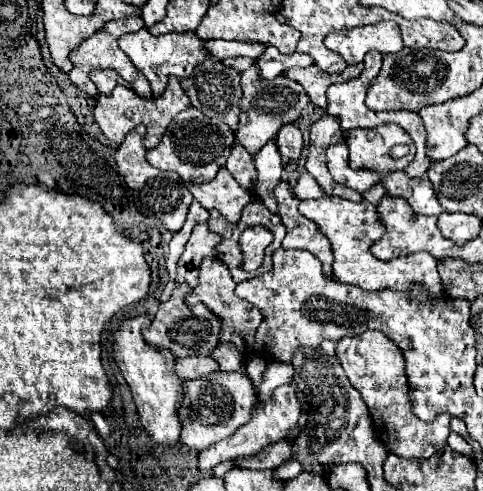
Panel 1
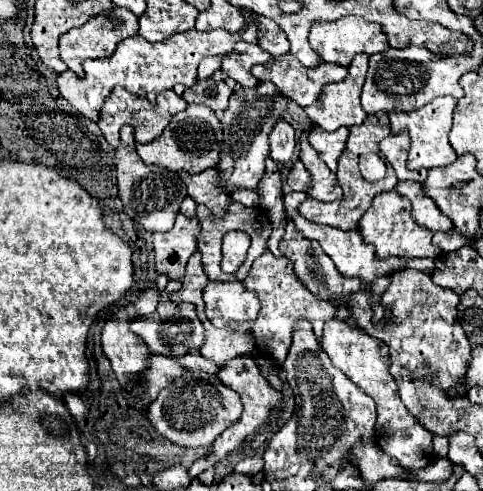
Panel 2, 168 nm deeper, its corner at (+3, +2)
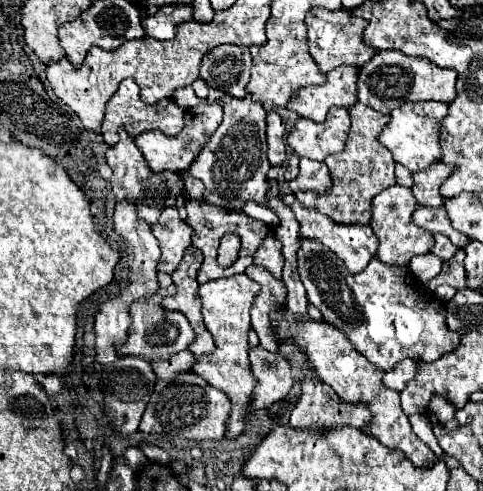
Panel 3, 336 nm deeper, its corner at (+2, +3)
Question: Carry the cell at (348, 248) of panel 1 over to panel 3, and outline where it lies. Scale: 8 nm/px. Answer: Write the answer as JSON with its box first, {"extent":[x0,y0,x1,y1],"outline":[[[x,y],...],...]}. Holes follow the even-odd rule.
{"extent":[288,197,378,273],"outline":[[[290,197],[288,201],[288,207],[294,211],[298,223],[300,223],[300,235],[302,237],[308,237],[308,239],[318,239],[320,243],[328,245],[346,265],[346,269],[350,273],[360,273],[366,269],[366,265],[370,263],[370,259],[376,255],[376,249],[378,249],[378,239],[374,237],[372,229],[368,225],[338,225],[334,221],[330,221],[330,217],[322,215],[322,213],[316,213],[316,211],[310,211],[310,209],[304,209],[300,205],[298,199]]]}

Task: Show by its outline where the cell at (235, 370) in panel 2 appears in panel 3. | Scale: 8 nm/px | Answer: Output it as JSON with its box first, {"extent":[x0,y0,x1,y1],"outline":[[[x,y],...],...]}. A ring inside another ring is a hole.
{"extent":[192,275,260,439],"outline":[[[232,275],[228,279],[212,279],[200,285],[200,291],[198,291],[198,295],[202,297],[204,325],[216,341],[216,351],[210,357],[200,357],[192,371],[202,375],[202,379],[206,379],[210,385],[216,385],[216,389],[222,389],[232,401],[232,411],[230,411],[230,421],[228,421],[228,431],[226,431],[228,439],[236,439],[246,429],[246,419],[250,415],[250,401],[252,401],[250,395],[254,391],[254,385],[258,385],[256,377],[252,375],[250,359],[248,359],[250,307],[258,291],[260,291],[260,285],[246,275]]]}

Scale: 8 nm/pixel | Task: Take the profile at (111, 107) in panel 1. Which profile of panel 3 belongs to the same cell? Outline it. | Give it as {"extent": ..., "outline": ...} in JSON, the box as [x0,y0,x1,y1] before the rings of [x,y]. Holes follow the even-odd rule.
{"extent":[102,79,184,145],"outline":[[[124,79],[120,83],[118,91],[106,103],[106,115],[104,115],[104,123],[102,123],[102,137],[108,145],[114,145],[118,141],[118,127],[124,127],[130,137],[138,137],[140,133],[154,131],[154,129],[160,129],[166,135],[178,135],[184,127],[184,111],[170,97],[166,97],[166,99],[154,103],[154,105],[144,103],[140,99],[138,85],[132,79]]]}

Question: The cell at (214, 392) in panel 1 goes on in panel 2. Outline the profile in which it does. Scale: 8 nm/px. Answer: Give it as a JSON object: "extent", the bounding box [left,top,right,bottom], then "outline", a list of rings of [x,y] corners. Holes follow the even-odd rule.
{"extent":[147,372,243,448],"outline":[[[187,372],[159,392],[157,400],[147,408],[147,420],[159,434],[169,438],[173,444],[199,448],[211,446],[223,430],[227,430],[233,422],[239,420],[241,412],[243,404],[235,390],[223,386],[221,380],[217,380],[213,374]]]}

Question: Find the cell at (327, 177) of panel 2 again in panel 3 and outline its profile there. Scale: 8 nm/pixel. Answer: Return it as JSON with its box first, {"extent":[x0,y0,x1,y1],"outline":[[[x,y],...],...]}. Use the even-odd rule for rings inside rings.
{"extent":[288,157,332,195],"outline":[[[300,157],[300,173],[288,185],[290,185],[292,193],[314,191],[318,195],[326,195],[332,189],[332,177],[324,163],[312,161],[308,157]]]}

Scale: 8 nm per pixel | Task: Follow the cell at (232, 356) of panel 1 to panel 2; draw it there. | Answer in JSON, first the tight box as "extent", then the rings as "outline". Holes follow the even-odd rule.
{"extent":[179,350,219,374],"outline":[[[191,350],[189,354],[181,356],[179,362],[181,362],[181,366],[185,366],[187,372],[209,372],[209,374],[215,374],[219,370],[217,364],[213,364],[207,358],[203,358],[197,350]]]}

